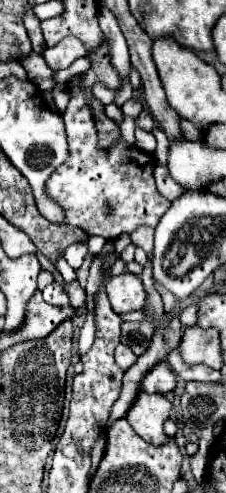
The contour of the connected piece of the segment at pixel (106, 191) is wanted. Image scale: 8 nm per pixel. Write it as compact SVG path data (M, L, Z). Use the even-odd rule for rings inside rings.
M73 76L69 84L73 88L63 120L69 136L71 156L49 176L45 182L45 194L63 210L65 224L77 226L89 236L97 234L109 240L117 238L121 232L135 232L141 224L155 226L171 202L155 188L153 156L141 152L135 146L127 146L123 140L119 140L115 148L99 150L93 116L87 108L87 98L77 88L77 76ZM107 206L111 208L109 216L105 214Z

